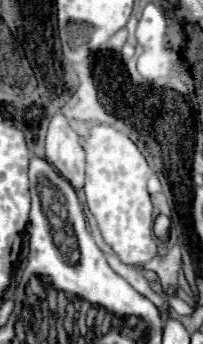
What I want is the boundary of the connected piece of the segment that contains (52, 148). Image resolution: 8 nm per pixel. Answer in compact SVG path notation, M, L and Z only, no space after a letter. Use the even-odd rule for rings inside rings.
M62 114L52 116L46 136L46 160L76 188L84 186L86 152L80 144L80 136L70 128Z

